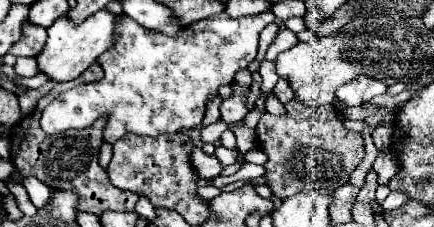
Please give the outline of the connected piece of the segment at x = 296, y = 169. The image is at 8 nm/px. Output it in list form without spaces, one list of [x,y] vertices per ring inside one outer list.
[[[292,100],[286,104],[286,116],[262,114],[256,136],[260,148],[268,154],[264,162],[264,178],[272,190],[272,198],[286,200],[298,192],[326,190],[334,192],[350,180],[350,174],[364,158],[364,142],[358,132],[344,130],[332,106],[320,106],[316,112]]]

